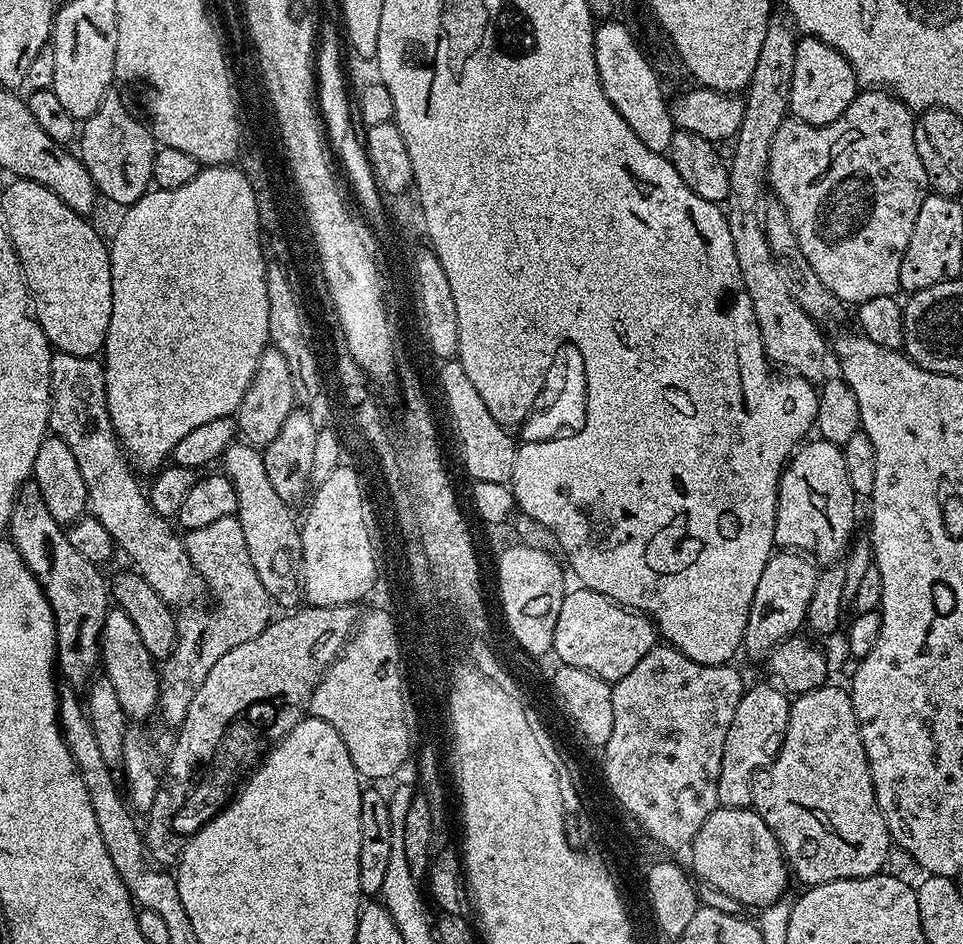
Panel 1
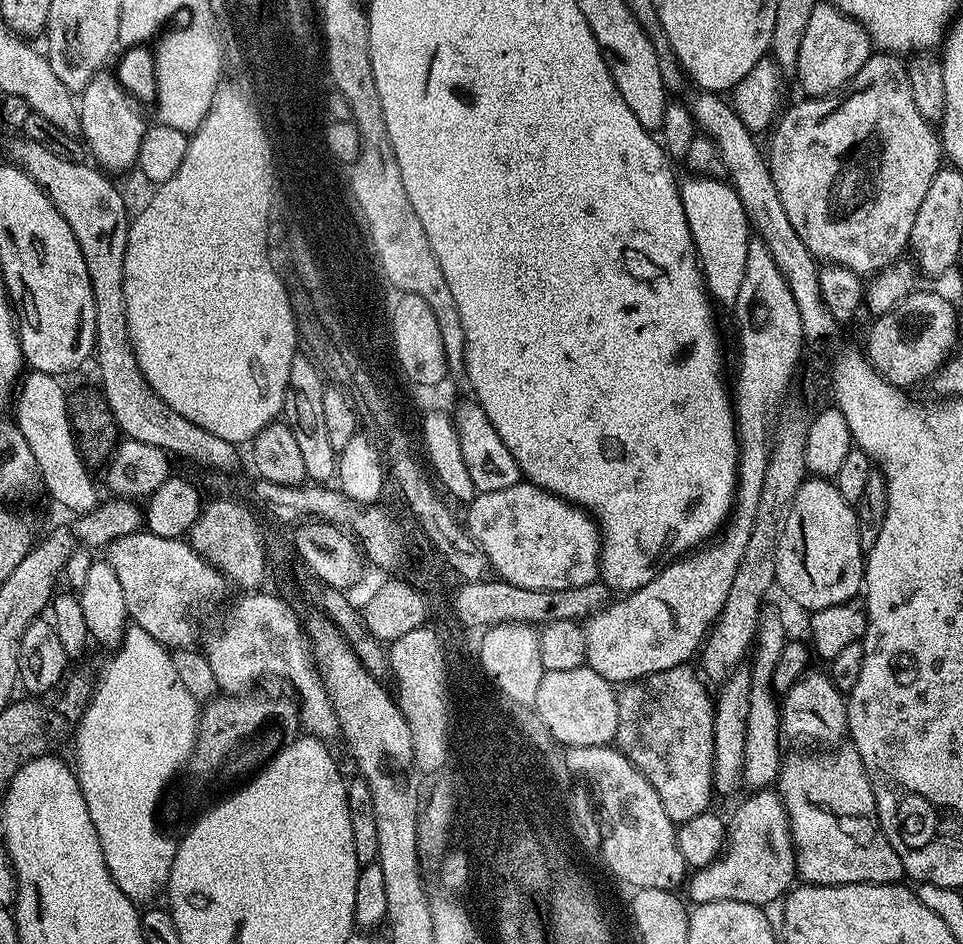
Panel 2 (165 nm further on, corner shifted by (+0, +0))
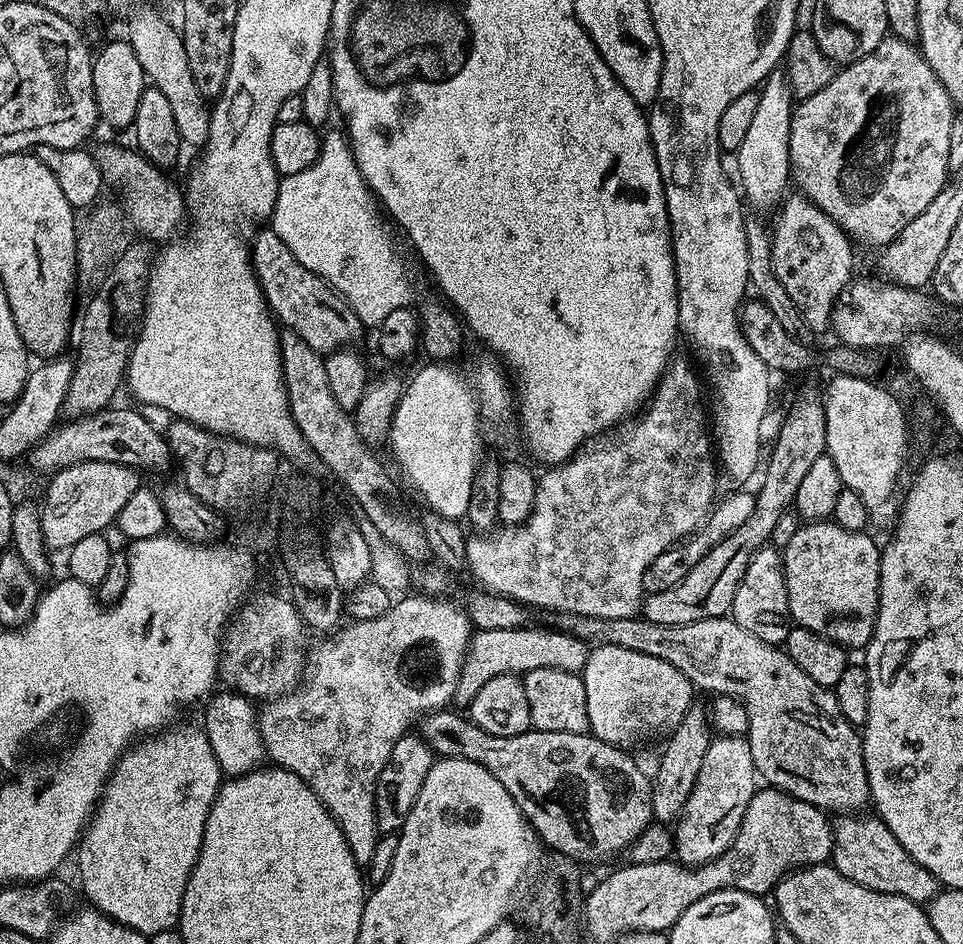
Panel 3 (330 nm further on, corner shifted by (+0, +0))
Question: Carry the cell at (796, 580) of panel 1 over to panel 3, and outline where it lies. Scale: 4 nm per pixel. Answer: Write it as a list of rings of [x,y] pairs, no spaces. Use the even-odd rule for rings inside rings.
[[[723,734],[709,739],[694,790],[690,790],[690,798],[686,798],[686,806],[674,824],[675,859],[685,866],[695,866],[718,858],[734,842],[734,834],[742,826],[742,814],[746,814],[746,806],[757,791],[754,754],[750,754],[747,739]]]

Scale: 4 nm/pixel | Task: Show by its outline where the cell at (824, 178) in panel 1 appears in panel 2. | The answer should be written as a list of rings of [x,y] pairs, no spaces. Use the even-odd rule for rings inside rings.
[[[877,51],[864,63],[862,70],[858,70],[856,77],[839,92],[830,96],[800,98],[793,108],[785,107],[771,129],[771,136],[772,156],[770,152],[767,162],[772,170],[778,198],[786,210],[786,218],[790,218],[790,226],[794,226],[798,238],[802,238],[806,250],[810,250],[817,261],[837,264],[846,270],[857,272],[861,278],[868,278],[905,255],[909,247],[910,230],[914,230],[914,218],[918,215],[918,206],[922,206],[926,190],[930,190],[930,181],[942,167],[942,149],[937,129],[922,114],[918,114],[918,106],[914,106],[914,90],[910,90],[908,65],[899,55]]]

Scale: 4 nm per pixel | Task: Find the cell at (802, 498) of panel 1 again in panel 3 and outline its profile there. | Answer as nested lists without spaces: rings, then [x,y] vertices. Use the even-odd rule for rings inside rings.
[[[831,519],[804,522],[787,537],[788,545],[782,548],[786,594],[790,614],[799,627],[825,636],[845,650],[863,649],[874,634],[876,615],[880,605],[880,554],[881,545],[868,537],[867,531],[851,532]]]

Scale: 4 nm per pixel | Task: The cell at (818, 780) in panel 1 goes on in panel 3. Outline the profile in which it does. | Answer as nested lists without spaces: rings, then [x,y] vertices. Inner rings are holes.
[[[844,814],[832,825],[834,846],[832,847],[833,868],[838,869],[846,878],[850,878],[858,886],[866,886],[870,890],[878,890],[886,894],[898,894],[902,898],[910,898],[918,905],[927,905],[929,900],[941,890],[940,881],[926,870],[926,866],[918,866],[910,854],[890,834],[890,830],[875,814]]]

